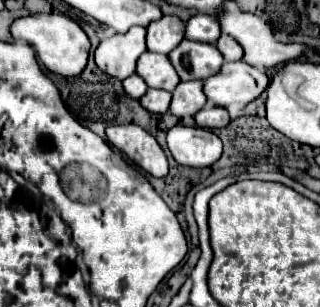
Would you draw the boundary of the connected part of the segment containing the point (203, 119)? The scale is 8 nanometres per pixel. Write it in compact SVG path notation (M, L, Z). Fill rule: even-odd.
M204 107L202 111L196 113L196 123L198 127L204 127L204 129L226 127L230 123L230 115L222 107Z

